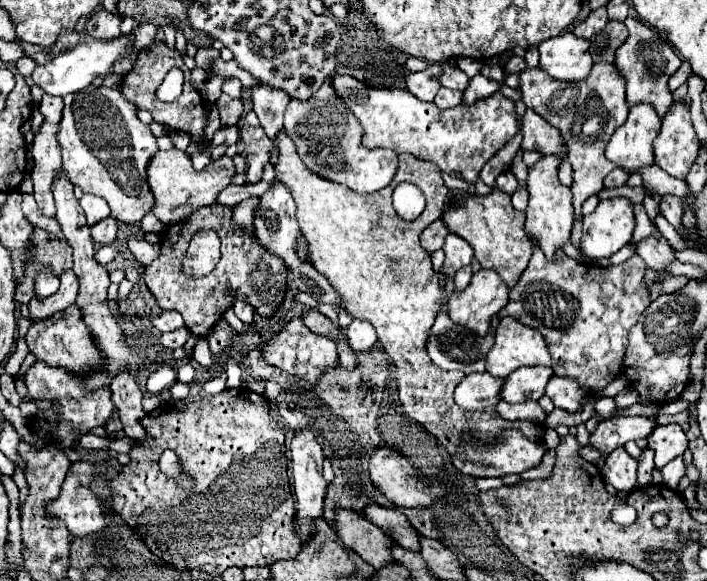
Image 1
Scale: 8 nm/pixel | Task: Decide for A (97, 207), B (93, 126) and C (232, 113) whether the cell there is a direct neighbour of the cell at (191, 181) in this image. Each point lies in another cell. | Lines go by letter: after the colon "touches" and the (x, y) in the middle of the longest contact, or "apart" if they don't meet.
A: apart
B: touches (147, 181)
C: apart

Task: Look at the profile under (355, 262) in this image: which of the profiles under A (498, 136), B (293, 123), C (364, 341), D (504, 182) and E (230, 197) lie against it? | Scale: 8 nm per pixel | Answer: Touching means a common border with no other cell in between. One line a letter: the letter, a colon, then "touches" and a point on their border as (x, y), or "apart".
A: touches (422, 158)
B: touches (331, 178)
C: touches (371, 324)
D: apart
E: touches (275, 172)

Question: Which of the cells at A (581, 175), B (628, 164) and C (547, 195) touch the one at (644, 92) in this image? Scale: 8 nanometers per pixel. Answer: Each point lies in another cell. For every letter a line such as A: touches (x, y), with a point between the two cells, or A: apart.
A: touches (624, 84)
B: touches (647, 104)
C: apart

